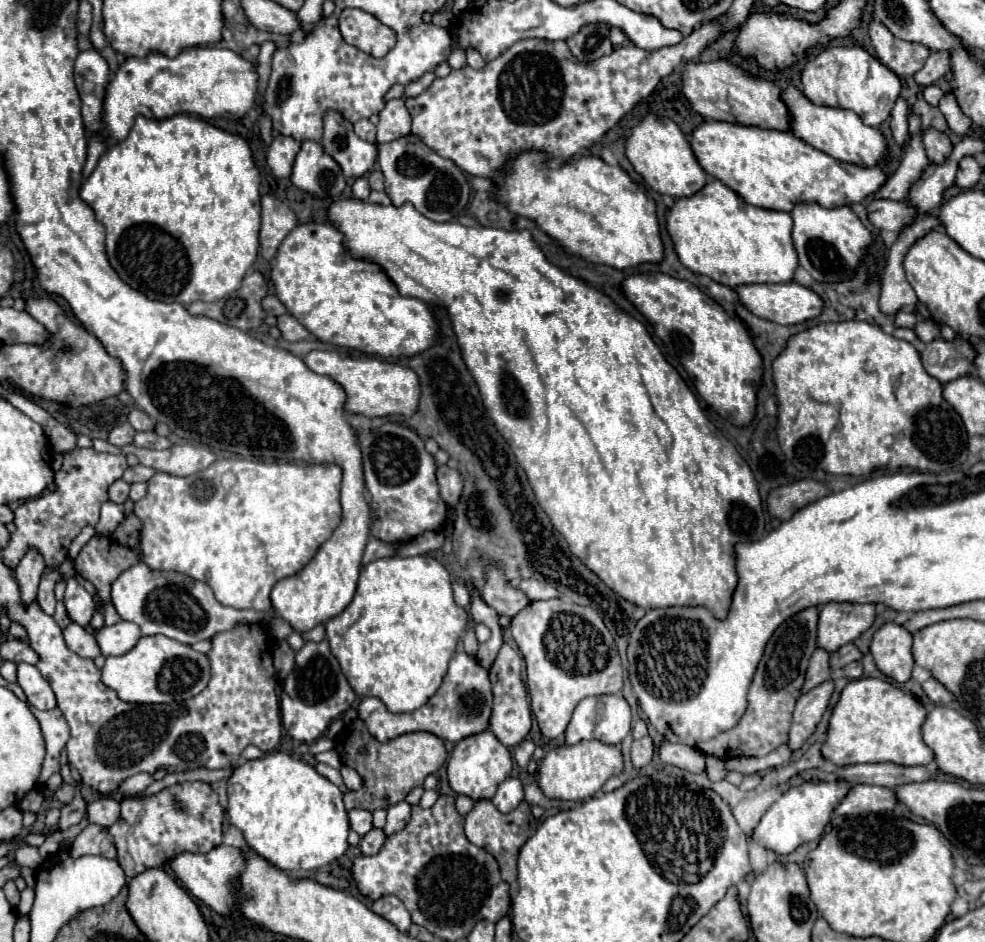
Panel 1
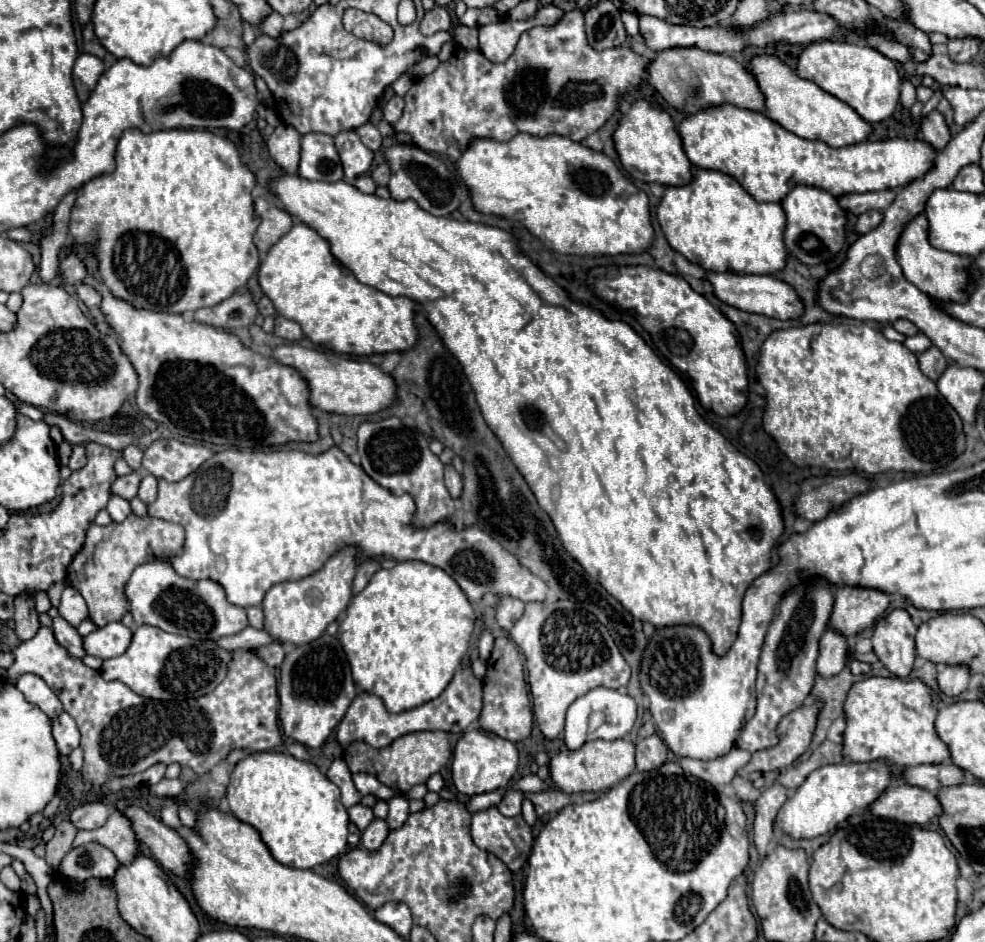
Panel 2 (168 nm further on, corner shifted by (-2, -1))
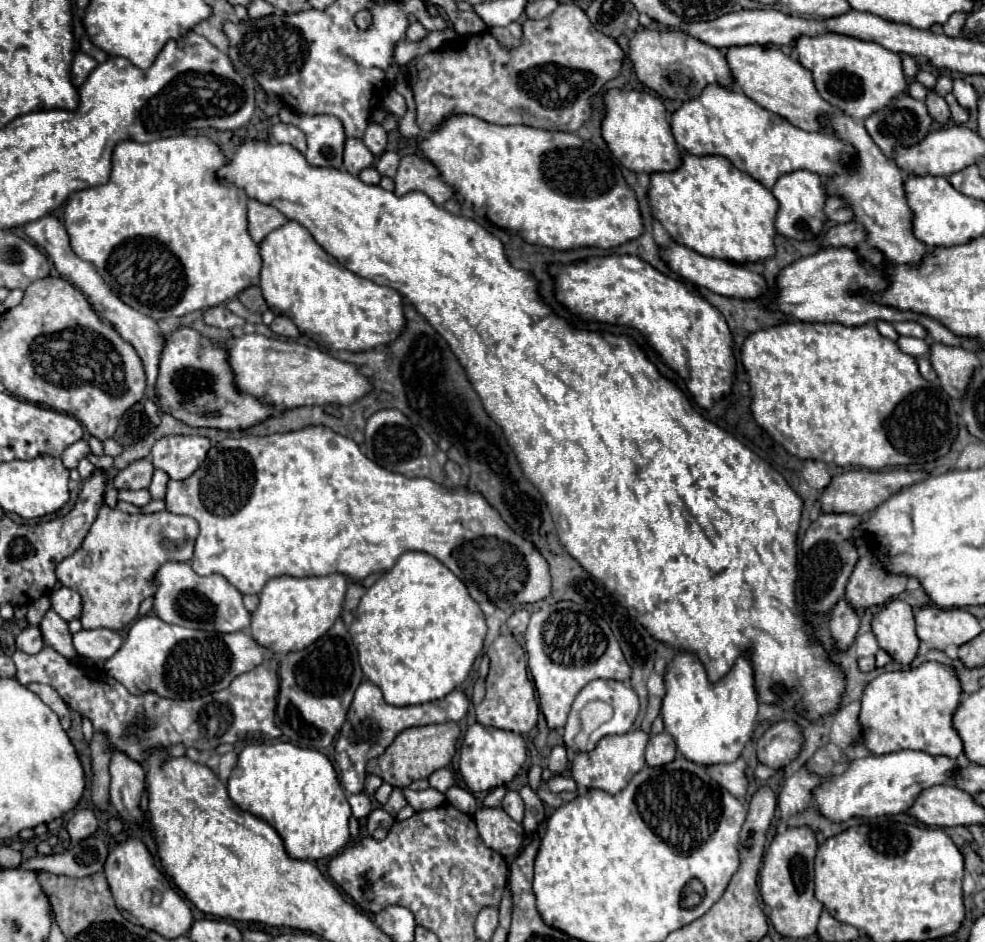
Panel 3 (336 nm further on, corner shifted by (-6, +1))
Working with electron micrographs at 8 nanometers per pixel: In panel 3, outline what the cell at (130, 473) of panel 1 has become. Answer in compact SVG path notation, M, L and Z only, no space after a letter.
M86 455L86 459L94 465L94 467L98 467L98 469L110 469L112 465L114 465L114 459L112 457L108 457L108 455Z

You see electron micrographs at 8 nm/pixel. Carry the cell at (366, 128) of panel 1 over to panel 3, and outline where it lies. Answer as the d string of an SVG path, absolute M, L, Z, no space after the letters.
M370 123L362 141L374 155L382 155L386 149L386 131L378 123Z

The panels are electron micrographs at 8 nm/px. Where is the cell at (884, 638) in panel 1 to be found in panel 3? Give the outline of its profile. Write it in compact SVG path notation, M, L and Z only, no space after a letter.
M892 599L874 613L872 633L880 647L892 655L894 661L910 665L918 651L918 637L914 629L912 607L902 599Z

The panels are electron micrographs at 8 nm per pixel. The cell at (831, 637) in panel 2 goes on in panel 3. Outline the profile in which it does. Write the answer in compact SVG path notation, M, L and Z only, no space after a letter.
M842 597L834 609L832 609L832 619L830 619L830 631L836 639L836 645L840 651L848 649L848 645L854 641L856 631L860 625L860 617L856 609Z

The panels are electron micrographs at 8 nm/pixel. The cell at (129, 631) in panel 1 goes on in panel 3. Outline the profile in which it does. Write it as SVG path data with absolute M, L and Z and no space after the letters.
M82 629L72 635L72 643L80 657L106 661L120 649L122 637L110 629L92 629L92 631Z

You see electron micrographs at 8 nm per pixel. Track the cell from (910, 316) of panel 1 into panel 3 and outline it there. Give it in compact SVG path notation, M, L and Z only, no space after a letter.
M896 321L894 329L900 335L910 335L910 337L918 337L918 339L928 339L926 329L918 323L918 321Z

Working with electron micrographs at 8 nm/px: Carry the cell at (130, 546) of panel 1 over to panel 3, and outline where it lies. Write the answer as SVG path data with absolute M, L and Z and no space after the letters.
M102 503L98 517L92 523L92 529L82 541L82 547L72 557L66 557L62 563L58 563L56 567L56 575L62 581L62 585L74 589L82 597L82 613L80 613L82 629L104 627L110 631L120 631L130 621L134 621L138 617L140 603L156 593L156 581L154 581L156 571L166 561L190 561L194 555L196 537L198 537L198 523L192 517L174 515L170 511L130 515Z

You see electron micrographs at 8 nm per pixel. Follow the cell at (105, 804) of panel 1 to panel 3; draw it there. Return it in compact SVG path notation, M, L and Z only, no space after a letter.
M76 809L74 815L70 817L70 821L66 823L66 831L72 841L82 841L82 839L94 835L96 827L98 827L98 823L90 809Z

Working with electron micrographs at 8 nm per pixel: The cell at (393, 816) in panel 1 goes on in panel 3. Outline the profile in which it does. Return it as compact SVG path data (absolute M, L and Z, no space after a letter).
M396 787L396 789L392 791L392 795L390 795L390 799L386 801L384 809L386 809L390 815L396 815L404 805L406 805L406 797L402 795L402 789Z

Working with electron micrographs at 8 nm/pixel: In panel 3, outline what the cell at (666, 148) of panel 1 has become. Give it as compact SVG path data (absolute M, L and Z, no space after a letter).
M608 89L604 93L604 119L602 119L602 139L606 141L612 155L630 171L658 173L678 169L680 149L672 137L670 123L666 119L666 109L662 101L646 91L624 91Z

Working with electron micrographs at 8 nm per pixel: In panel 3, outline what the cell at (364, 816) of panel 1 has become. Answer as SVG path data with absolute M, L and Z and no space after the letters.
M358 793L358 795L348 795L350 807L352 807L352 815L358 819L364 819L370 811L372 811L372 803L370 797L366 793Z

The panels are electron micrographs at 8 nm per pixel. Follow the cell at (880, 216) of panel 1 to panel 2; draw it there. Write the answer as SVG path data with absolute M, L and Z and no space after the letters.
M866 211L858 217L856 221L856 231L858 233L868 233L874 227L878 227L878 223L882 223L882 211Z

